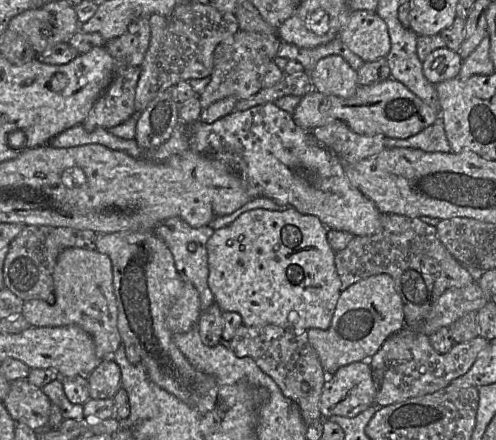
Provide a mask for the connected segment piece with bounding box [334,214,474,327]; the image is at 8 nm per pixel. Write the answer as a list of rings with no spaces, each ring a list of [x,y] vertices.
[[[382,214],[380,230],[370,236],[354,236],[345,249],[335,253],[334,262],[340,291],[370,276],[388,274],[402,301],[405,327],[416,327],[424,320],[445,291],[474,282],[465,266],[441,243],[436,227],[419,218],[397,214]]]

